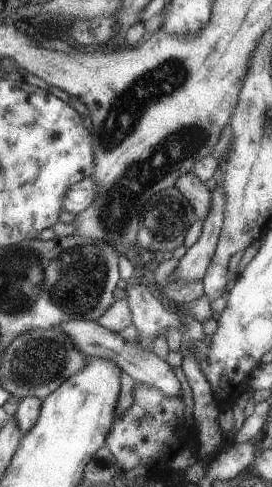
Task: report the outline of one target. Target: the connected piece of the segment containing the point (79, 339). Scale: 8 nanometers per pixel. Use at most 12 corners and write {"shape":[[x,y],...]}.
{"shape":[[95,320],[58,329],[85,357],[112,361],[135,383],[181,397],[173,369]]}

